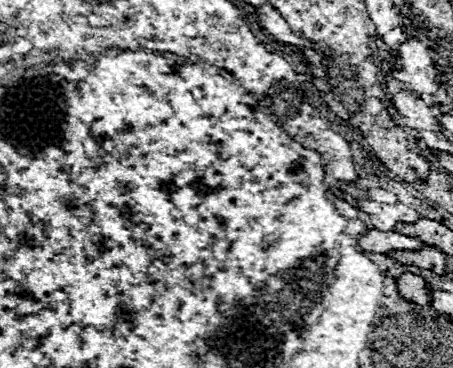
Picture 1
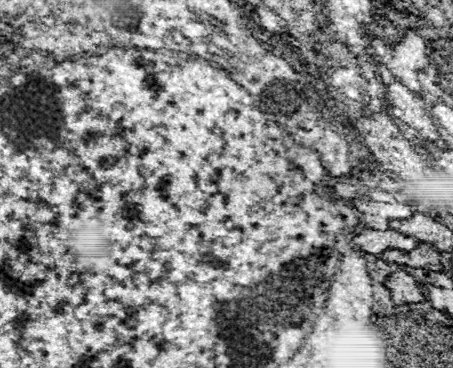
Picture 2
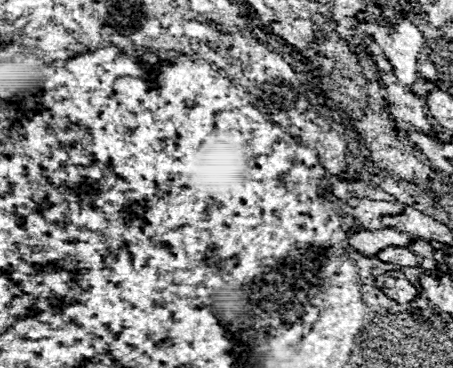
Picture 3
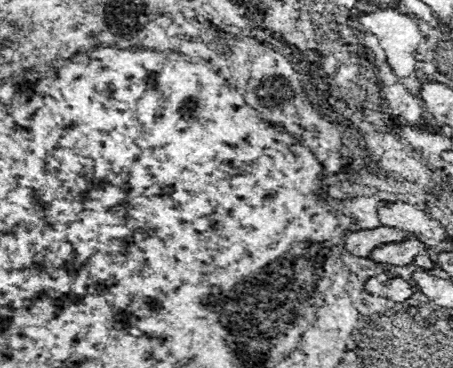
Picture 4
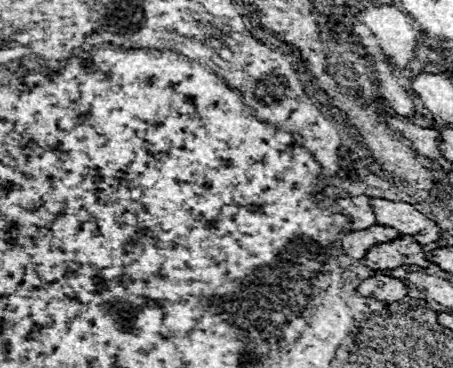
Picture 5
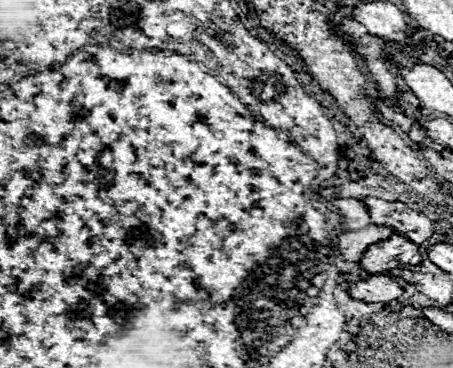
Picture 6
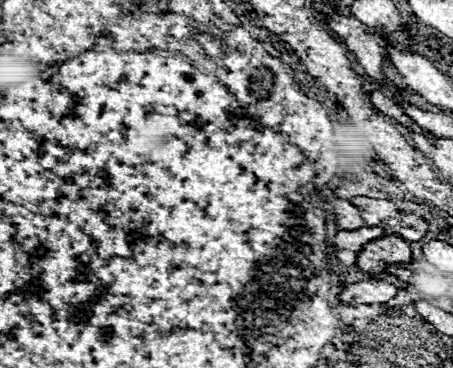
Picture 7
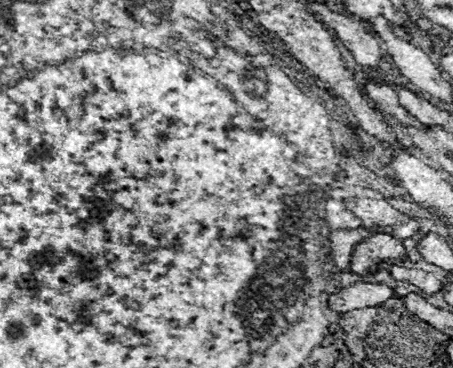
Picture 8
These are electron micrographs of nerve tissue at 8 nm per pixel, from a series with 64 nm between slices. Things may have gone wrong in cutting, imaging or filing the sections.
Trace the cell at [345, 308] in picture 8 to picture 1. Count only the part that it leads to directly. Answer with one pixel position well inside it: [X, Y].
[412, 288]

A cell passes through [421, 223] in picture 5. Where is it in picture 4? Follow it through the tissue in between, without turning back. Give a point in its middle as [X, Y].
[400, 215]

